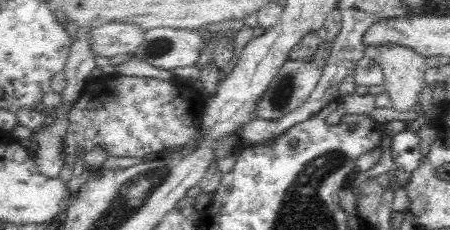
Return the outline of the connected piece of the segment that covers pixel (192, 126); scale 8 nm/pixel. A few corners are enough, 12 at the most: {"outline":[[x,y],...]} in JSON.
{"outline":[[126,75],[91,80],[69,111],[77,148],[158,157],[202,126],[206,95]]}

